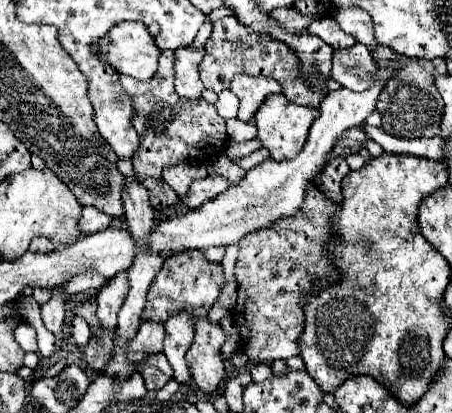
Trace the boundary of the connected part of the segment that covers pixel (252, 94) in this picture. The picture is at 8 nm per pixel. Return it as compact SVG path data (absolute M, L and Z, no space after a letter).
M236 75L232 79L230 87L236 97L240 99L240 109L238 109L238 119L240 121L250 121L258 107L266 101L268 95L282 93L282 87L276 79L272 77L250 77L250 75Z

